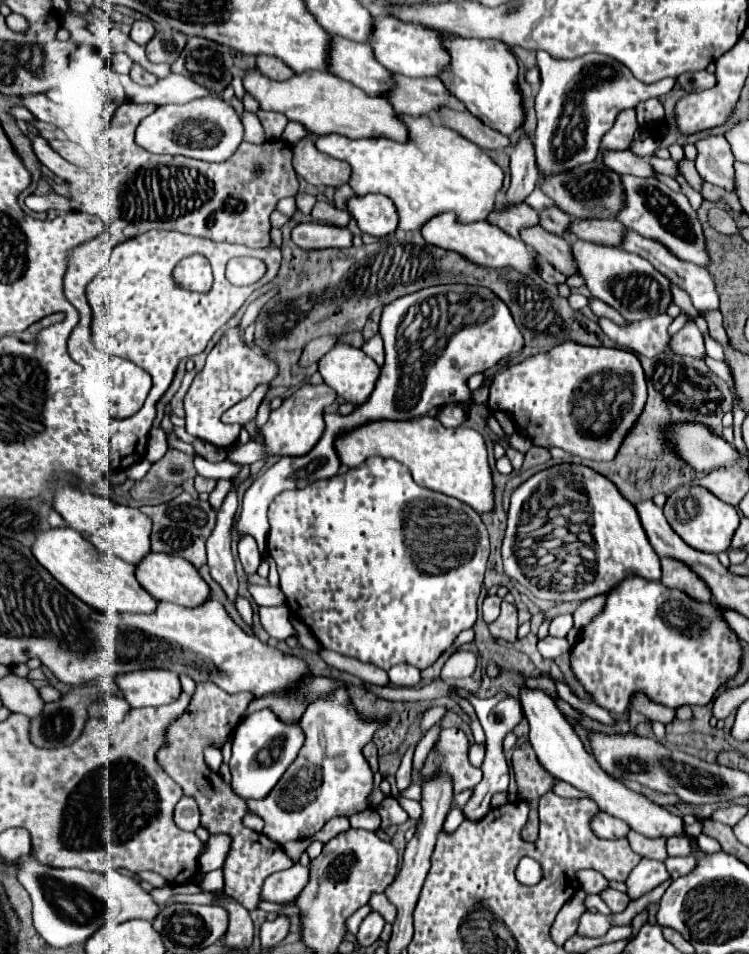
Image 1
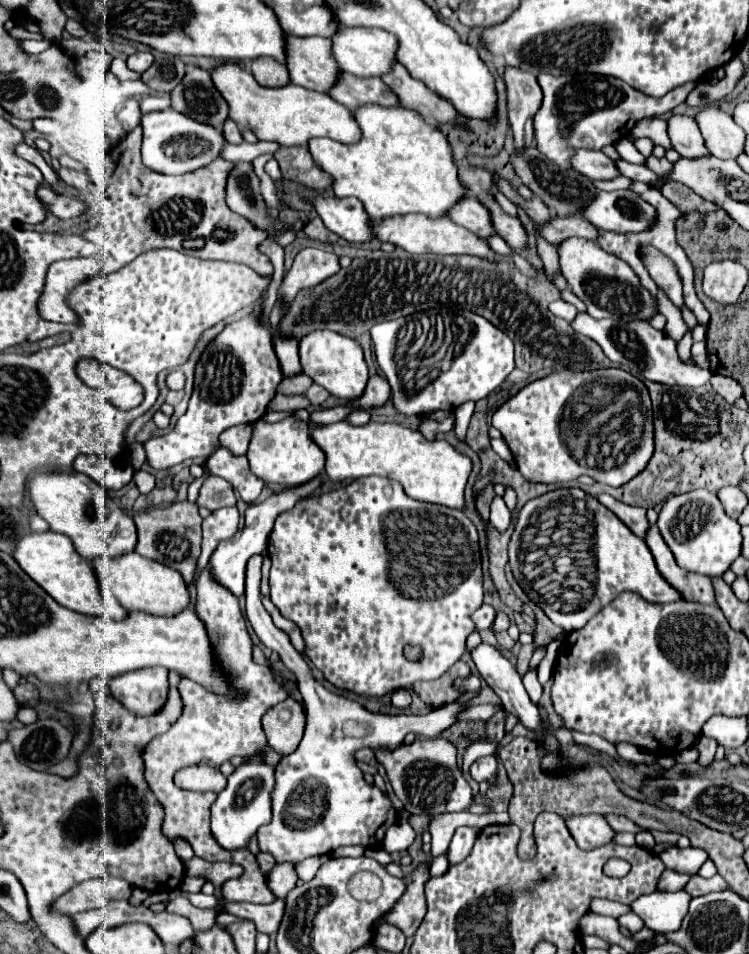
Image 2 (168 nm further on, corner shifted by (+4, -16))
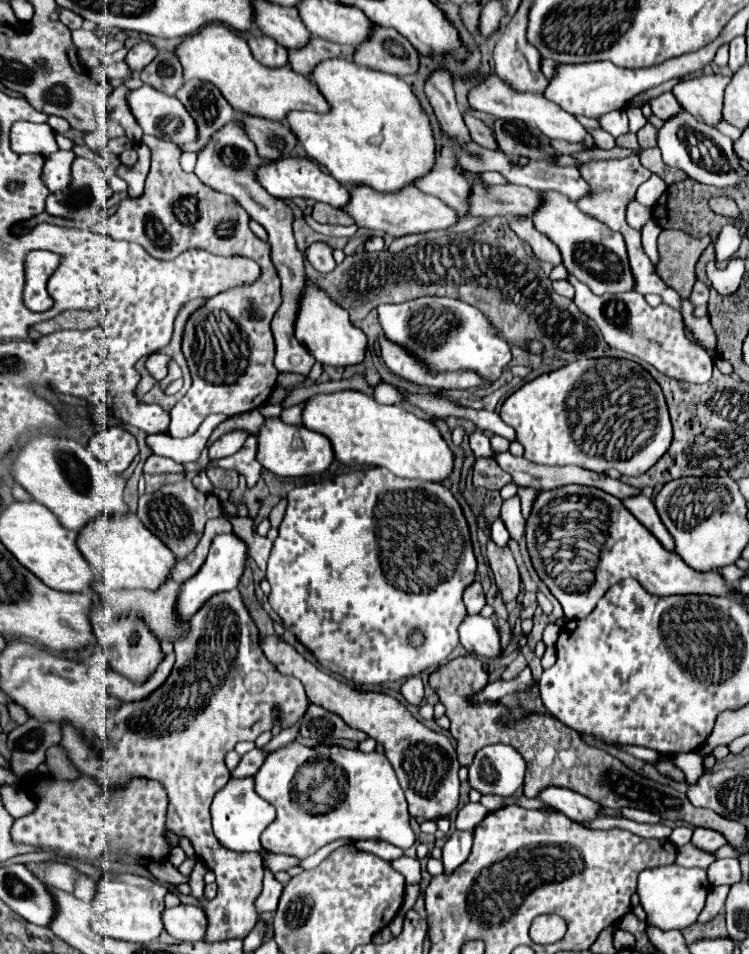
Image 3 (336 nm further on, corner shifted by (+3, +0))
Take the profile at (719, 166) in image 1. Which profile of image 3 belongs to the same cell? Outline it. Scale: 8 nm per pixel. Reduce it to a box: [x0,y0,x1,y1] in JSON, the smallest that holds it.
[649,92,681,120]

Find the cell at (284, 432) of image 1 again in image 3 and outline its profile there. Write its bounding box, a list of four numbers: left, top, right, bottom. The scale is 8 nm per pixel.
[257,418,335,478]

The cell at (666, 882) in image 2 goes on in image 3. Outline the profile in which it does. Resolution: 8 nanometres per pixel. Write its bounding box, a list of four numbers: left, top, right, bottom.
[675,844,717,870]

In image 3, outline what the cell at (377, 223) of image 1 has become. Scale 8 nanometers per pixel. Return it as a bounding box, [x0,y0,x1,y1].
[255,156,349,208]

